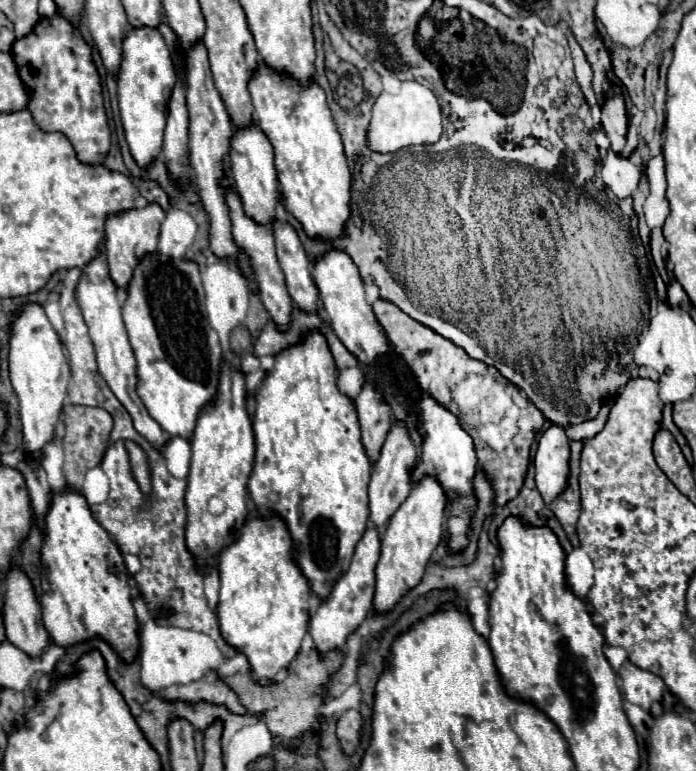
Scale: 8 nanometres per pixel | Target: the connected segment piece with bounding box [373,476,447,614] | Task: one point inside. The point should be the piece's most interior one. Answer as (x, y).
(415, 530)

